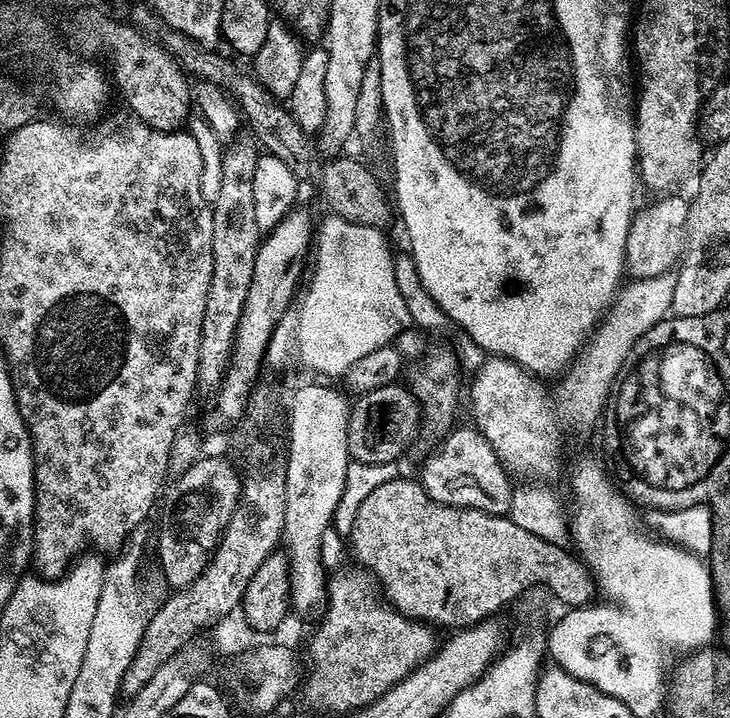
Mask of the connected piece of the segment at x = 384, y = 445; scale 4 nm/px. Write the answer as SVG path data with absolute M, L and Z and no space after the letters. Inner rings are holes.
M395 382L363 393L357 400L352 404L348 423L349 457L358 463L397 463L422 428L416 395L403 383Z

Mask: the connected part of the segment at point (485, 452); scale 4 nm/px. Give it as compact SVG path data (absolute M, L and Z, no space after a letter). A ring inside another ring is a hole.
M453 427L452 431L435 445L436 453L424 464L418 483L430 498L439 504L455 508L473 508L486 514L508 516L512 511L513 477L498 458L494 446L486 442L479 428Z

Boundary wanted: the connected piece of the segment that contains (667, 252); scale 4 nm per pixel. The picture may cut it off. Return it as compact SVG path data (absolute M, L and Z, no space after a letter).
M668 194L655 200L658 201L644 209L641 207L632 217L626 272L633 280L671 273L681 263L680 255L684 252L684 244L686 248L689 201L684 201L680 194Z

